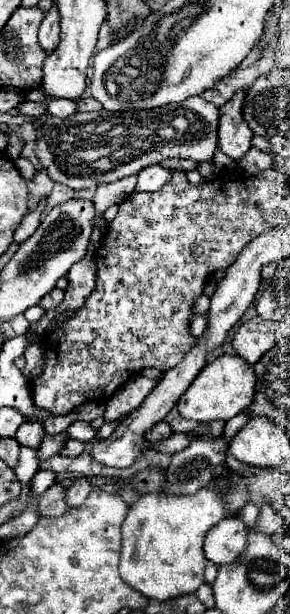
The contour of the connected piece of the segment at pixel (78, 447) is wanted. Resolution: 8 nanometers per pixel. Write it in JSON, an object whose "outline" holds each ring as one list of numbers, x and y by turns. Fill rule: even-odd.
{"outline":[[68,440,64,446,62,446,62,450,60,450,60,456,68,456,68,458,76,458,76,456,80,456,82,452,84,452,84,442,80,442,80,440]]}

